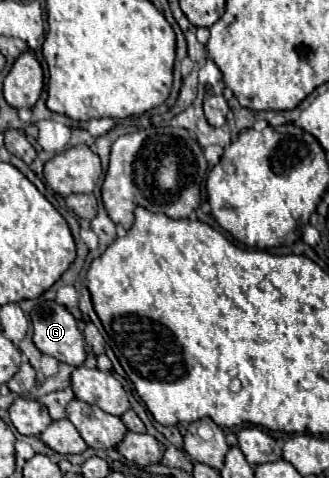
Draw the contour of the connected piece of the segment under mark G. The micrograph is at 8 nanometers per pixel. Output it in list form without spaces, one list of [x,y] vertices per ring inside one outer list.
[[[40,301],[30,313],[34,345],[62,363],[80,367],[86,359],[84,337],[74,315],[56,301]]]

